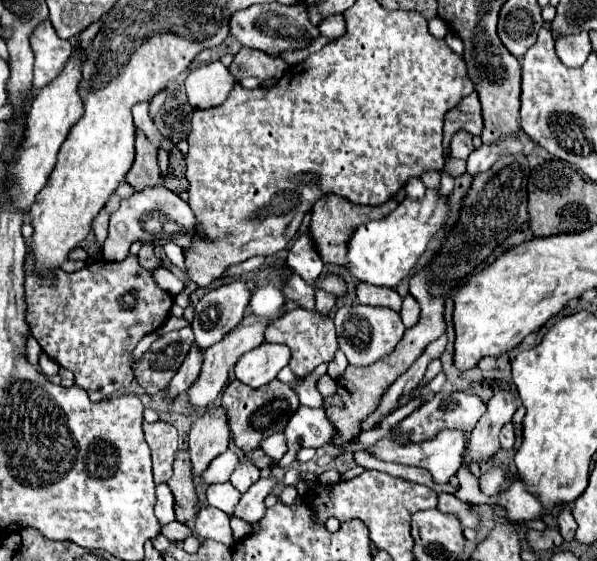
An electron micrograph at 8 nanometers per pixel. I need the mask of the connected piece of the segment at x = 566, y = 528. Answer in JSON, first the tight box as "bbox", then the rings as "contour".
{"bbox":[556,504,576,542],"contour":[[[568,504],[562,506],[562,510],[560,510],[556,522],[558,522],[560,532],[564,534],[564,540],[570,542],[570,540],[574,538],[574,532],[576,532],[576,522],[574,522],[574,518],[572,518],[572,510],[570,510]]]}

